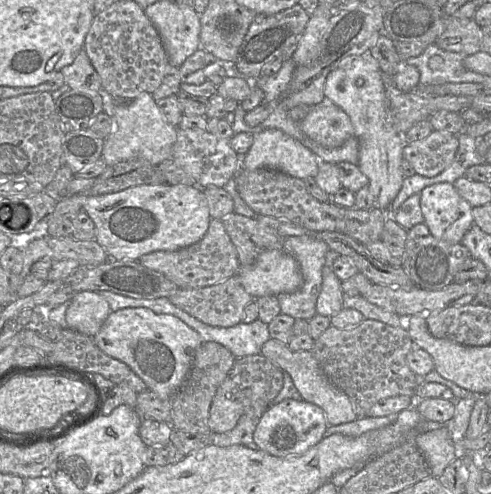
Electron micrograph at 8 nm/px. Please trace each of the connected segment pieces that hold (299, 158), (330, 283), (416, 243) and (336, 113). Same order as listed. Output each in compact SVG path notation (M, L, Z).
M273 128L253 135L251 148L240 157L241 170L270 168L302 180L316 177L321 161L298 140Z
M328 250L326 253L326 261L322 272L322 289L316 301L317 315L332 317L337 315L343 308L342 281L333 270L333 263L338 256L340 255L332 250Z
M425 223L408 230L404 261L401 267L408 274L415 287L437 291L454 282L456 274L465 261L472 257L470 250L462 243L449 243L434 237Z
M329 100L311 108L300 127L309 139L325 148L340 147L354 137L348 114Z

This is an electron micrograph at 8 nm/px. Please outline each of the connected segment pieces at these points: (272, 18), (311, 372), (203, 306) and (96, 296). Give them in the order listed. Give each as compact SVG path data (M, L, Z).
M299 5L269 16L257 15L240 45L237 56L232 63L232 73L242 75L252 81L259 78L262 67L276 60L290 60L297 49L305 31L310 15Z
M275 339L266 341L261 354L288 373L301 395L301 399L321 407L328 426L351 422L357 418L349 397L328 379L312 351L292 351L287 344Z
M237 274L212 286L179 288L169 297L169 300L172 304L205 324L227 328L242 322L244 309L254 298L245 291Z
M77 292L66 312L67 328L93 337L111 312L108 302L98 292Z

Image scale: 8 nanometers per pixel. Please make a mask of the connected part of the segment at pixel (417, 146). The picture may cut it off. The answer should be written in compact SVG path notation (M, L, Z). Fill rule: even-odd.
M433 130L426 138L405 144L403 158L411 164L416 174L434 177L453 162L458 146L458 135Z

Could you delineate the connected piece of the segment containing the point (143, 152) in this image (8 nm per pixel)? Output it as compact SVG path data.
M142 92L125 104L115 104L112 132L104 140L102 158L107 166L136 158L146 159L158 166L162 161L171 159L177 132L178 127L166 120L152 94Z

